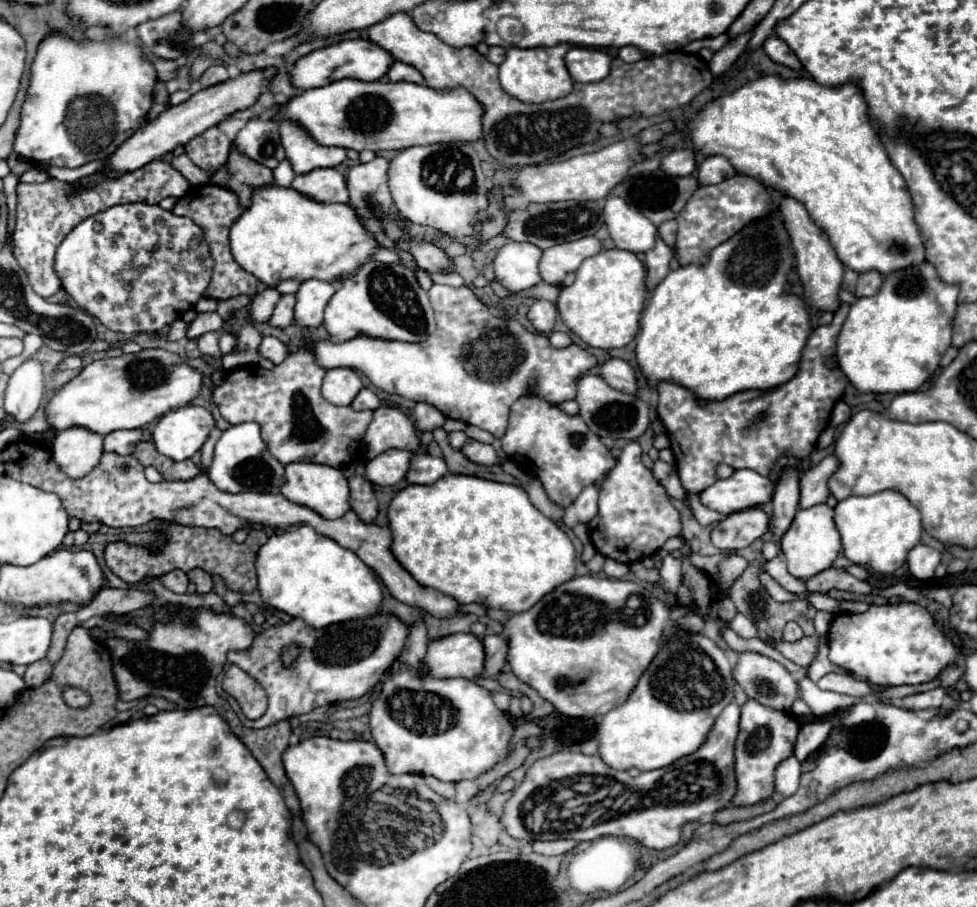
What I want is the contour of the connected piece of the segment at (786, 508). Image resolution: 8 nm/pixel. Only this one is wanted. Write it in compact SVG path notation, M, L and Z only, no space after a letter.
M788 467L776 485L772 503L774 503L774 517L772 517L772 533L774 533L774 543L780 547L782 535L790 529L796 511L798 511L798 479L800 473L794 467Z

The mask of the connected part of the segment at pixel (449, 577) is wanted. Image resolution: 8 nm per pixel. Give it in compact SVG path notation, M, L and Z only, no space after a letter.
M446 475L434 485L408 485L388 507L392 531L390 551L396 561L424 587L432 587L462 603L480 603L512 613L528 611L554 587L576 573L576 551L566 533L544 517L516 485L486 481L470 475Z

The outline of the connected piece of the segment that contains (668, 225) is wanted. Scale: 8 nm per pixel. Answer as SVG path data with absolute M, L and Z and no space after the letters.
M674 219L672 221L664 221L664 225L660 225L658 231L660 231L662 239L672 247L674 245L674 239L676 239L676 221Z

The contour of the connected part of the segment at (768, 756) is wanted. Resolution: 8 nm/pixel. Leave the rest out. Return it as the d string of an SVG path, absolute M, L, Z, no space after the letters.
M748 699L742 705L740 733L736 739L736 781L738 793L734 805L754 805L766 801L774 795L774 771L776 765L788 759L794 753L796 745L796 719L790 713L780 713L772 707L760 705L754 699Z

